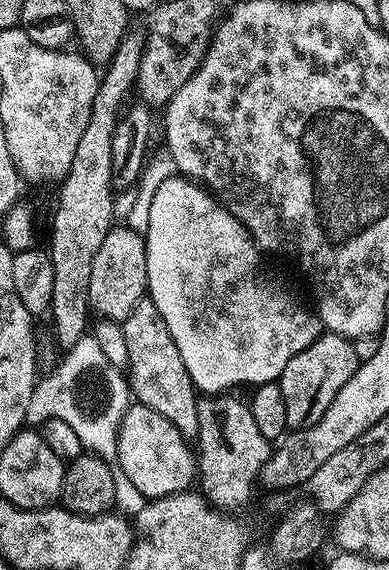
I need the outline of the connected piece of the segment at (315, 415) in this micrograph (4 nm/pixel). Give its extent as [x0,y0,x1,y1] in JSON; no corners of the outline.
[279,331,359,430]

